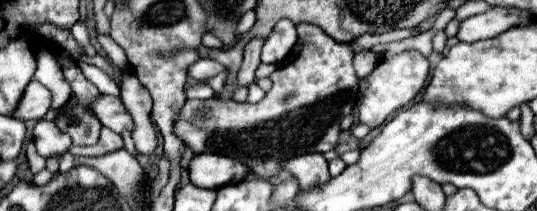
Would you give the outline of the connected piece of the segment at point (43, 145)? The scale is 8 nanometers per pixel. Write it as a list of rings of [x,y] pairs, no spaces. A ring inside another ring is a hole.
[[[40,120],[34,126],[34,144],[40,156],[48,158],[48,156],[60,156],[64,152],[70,150],[72,146],[72,138],[64,132],[58,130],[54,120]]]

